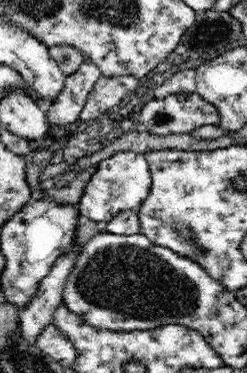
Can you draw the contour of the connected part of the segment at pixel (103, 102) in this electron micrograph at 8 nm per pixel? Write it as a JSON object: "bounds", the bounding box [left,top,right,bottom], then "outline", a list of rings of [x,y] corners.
{"bounds":[80,75,141,119],"outline":[[[134,75],[100,77],[88,94],[86,103],[80,112],[80,119],[96,119],[118,105],[128,93],[136,91],[141,82]]]}

